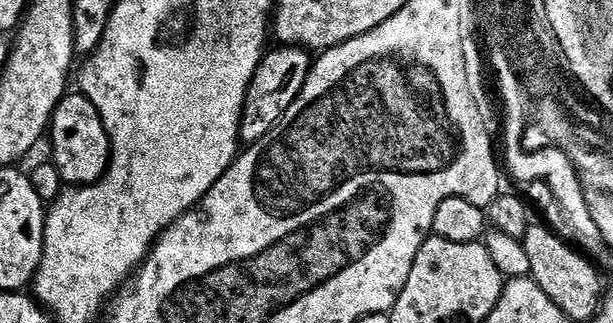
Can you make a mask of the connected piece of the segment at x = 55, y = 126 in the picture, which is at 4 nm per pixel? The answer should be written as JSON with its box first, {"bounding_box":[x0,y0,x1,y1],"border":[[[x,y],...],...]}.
{"bounding_box":[47,93,111,184],"border":[[[67,93],[61,98],[53,119],[49,122],[47,143],[53,146],[51,162],[66,184],[96,183],[109,169],[111,158],[109,134],[103,125],[101,114],[85,95]]]}

